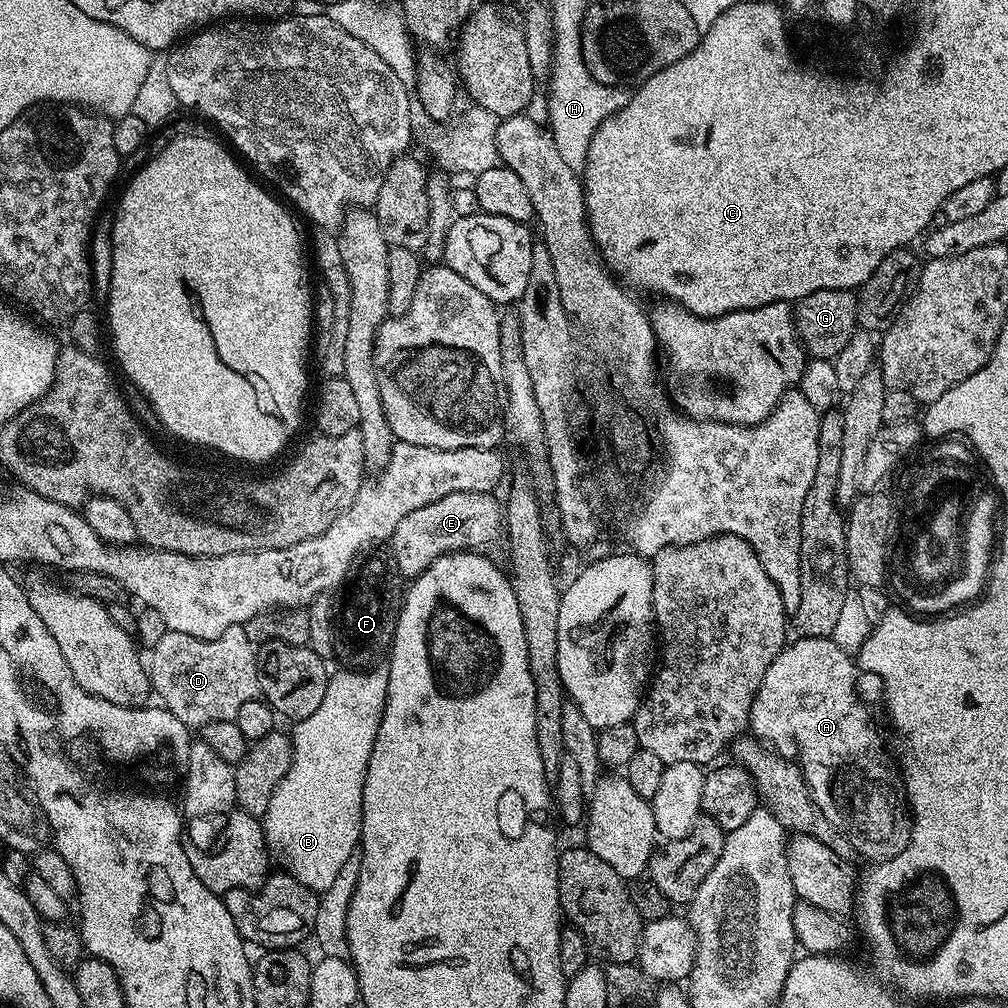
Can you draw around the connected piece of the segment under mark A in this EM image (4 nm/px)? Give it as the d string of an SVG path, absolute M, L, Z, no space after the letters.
M806 636L796 638L793 644L792 641L785 643L758 686L748 722L755 739L779 756L795 757L814 802L818 802L822 814L826 814L832 825L851 842L853 853L872 860L868 862L879 862L897 856L908 845L910 809L904 794L904 777L897 765L895 768L888 761L888 752L876 724L867 706L856 697L856 672L858 668L853 657L842 651L831 638Z

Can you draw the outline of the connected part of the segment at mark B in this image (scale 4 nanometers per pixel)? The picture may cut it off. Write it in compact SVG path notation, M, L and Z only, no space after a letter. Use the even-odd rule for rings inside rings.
M340 670L328 677L326 694L322 706L310 714L310 718L295 721L291 729L292 761L274 794L270 806L266 806L262 817L264 841L273 853L280 852L284 859L283 871L302 886L317 894L333 885L338 870L346 863L360 843L362 822L362 786L366 782L366 766L370 762L370 750L374 750L374 738L382 722L382 714L388 697L387 671Z

